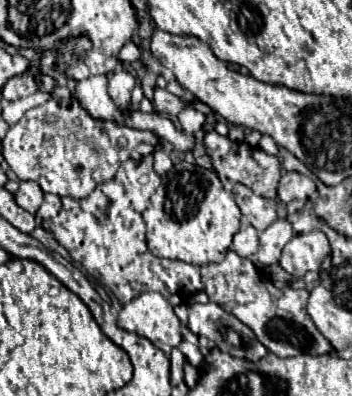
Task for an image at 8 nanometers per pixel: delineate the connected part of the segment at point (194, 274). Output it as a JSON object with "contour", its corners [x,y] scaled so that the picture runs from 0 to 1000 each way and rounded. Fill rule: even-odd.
{"contour":[[[432,391],[352,407],[335,422],[335,447],[278,467],[278,477],[239,503],[176,497],[170,538],[114,563],[131,583],[148,583],[153,604],[222,669],[256,694],[278,694],[347,765],[415,735],[449,735],[472,750],[486,740],[545,753],[577,732],[565,672],[420,639],[403,533],[420,523],[432,487],[455,467],[455,447],[438,437],[432,417]]]}

